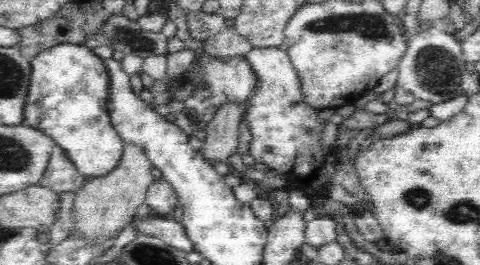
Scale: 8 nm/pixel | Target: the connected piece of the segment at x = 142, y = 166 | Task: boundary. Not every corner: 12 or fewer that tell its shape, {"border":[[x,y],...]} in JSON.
{"border":[[147,152],[120,162],[74,194],[87,240],[114,239],[155,182]]}

